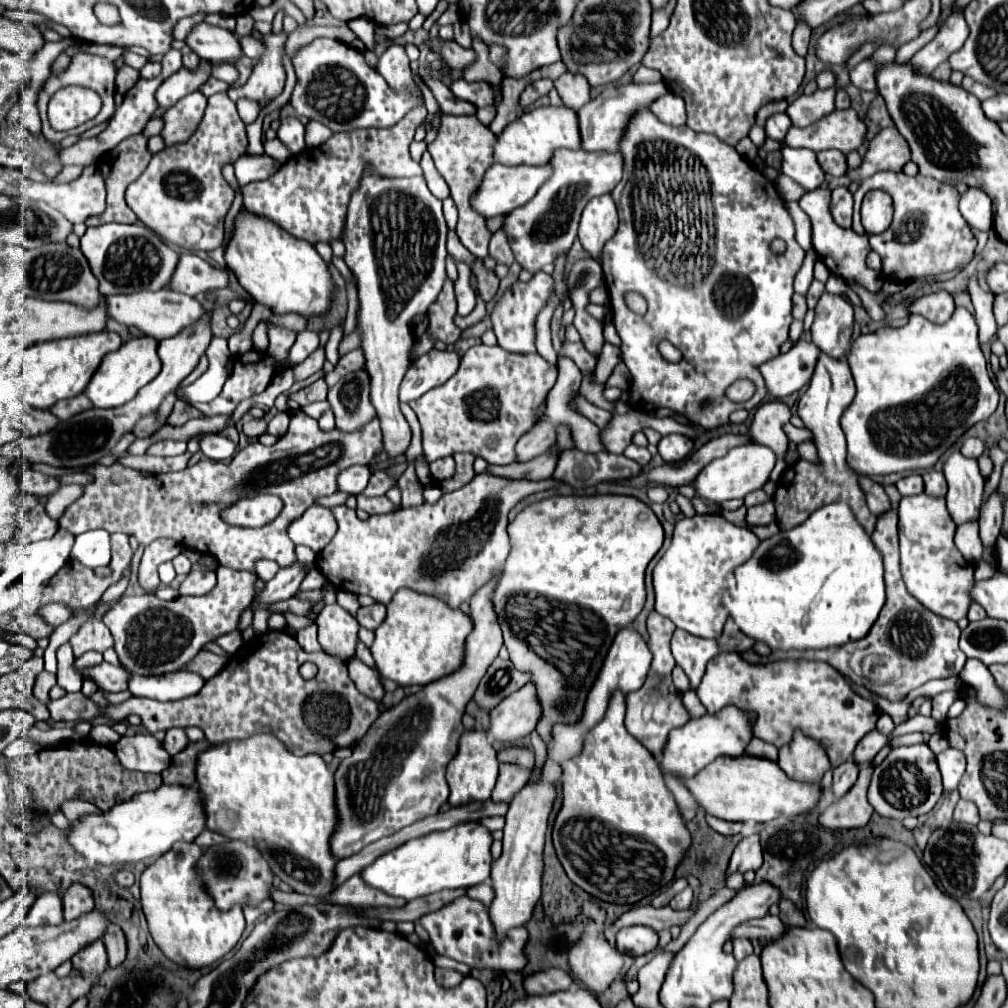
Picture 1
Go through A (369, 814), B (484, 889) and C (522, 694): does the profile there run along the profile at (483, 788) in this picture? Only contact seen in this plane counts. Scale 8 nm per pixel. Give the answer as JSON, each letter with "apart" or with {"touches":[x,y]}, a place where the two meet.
{"A":{"touches":[447,765]},"B":"apart","C":{"touches":[489,735]}}

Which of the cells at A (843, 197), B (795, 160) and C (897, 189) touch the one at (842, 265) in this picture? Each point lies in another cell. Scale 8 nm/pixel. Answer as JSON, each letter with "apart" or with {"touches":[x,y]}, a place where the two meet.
{"A":{"touches":[833,215]},"B":{"touches":[812,190]},"C":{"touches":[857,232]}}

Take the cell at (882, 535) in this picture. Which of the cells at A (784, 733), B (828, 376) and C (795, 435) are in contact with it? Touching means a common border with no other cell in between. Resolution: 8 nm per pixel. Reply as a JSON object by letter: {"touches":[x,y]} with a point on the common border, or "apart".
{"A":{"touches":[794,659]},"B":{"touches":[875,526]},"C":"apart"}

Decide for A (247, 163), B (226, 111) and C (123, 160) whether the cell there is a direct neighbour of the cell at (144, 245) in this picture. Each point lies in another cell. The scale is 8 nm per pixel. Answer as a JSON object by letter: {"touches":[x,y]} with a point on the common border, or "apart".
{"A":"apart","B":{"touches":[158,235]},"C":{"touches":[112,222]}}

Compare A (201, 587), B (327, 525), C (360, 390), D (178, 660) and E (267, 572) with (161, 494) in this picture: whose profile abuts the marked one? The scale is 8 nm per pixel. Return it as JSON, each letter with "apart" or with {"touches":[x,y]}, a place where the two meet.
{"A":{"touches":[192,548]},"B":{"touches":[294,520]},"C":{"touches":[354,430]},"D":{"touches":[236,569]},"E":{"touches":[267,559]}}

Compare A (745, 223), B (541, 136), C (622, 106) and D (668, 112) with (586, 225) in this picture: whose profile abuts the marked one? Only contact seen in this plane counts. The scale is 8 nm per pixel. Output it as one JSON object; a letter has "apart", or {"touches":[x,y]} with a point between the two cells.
{"A":{"touches":[617,227]},"B":"apart","C":"apart","D":"apart"}

